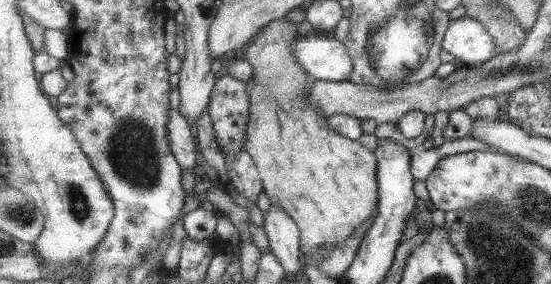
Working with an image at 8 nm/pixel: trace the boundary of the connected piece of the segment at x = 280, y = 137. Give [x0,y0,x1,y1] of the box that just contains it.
[241,16,380,253]

